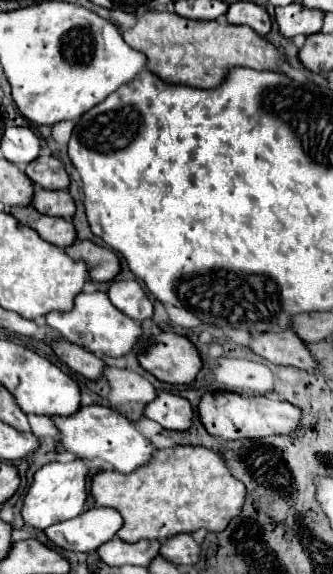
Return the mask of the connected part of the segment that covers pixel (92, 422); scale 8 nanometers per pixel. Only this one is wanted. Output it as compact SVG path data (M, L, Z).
M88 405L70 417L52 417L62 433L62 447L80 459L100 459L120 473L132 473L150 463L156 447L136 429L134 421L112 407Z

